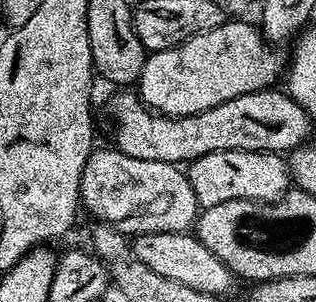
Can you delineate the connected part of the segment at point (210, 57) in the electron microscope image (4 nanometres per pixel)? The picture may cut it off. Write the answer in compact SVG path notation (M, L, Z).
M232 18L218 25L214 30L206 30L202 34L190 37L164 52L145 55L142 74L138 81L138 95L154 112L166 116L193 116L199 112L210 110L228 100L238 98L242 94L260 92L263 88L272 88L275 80L282 76L282 60L261 35L261 29L255 23L247 24L244 18Z

